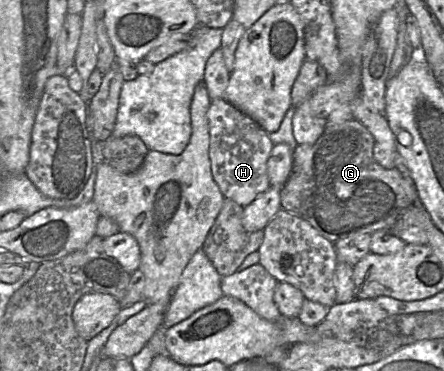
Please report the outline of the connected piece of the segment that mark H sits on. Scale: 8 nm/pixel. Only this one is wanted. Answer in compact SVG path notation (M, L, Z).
M223 98L212 100L208 109L208 122L213 179L225 199L246 207L270 187L267 161L274 144L269 133L256 121Z

